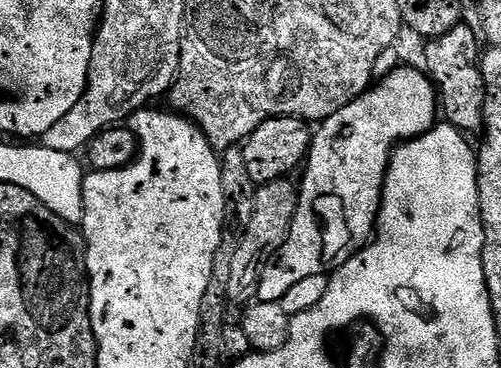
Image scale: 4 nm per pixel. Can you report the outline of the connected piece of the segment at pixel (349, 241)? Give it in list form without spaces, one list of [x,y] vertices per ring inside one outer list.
[[[399,65],[369,89],[357,95],[344,109],[321,120],[322,127],[313,132],[310,154],[306,156],[302,183],[298,187],[298,204],[292,217],[292,225],[282,248],[270,258],[258,278],[257,302],[281,303],[284,293],[300,281],[317,275],[329,276],[343,267],[357,251],[370,242],[378,226],[378,210],[382,207],[382,186],[394,148],[399,143],[419,139],[436,126],[440,115],[438,93],[425,70]]]

